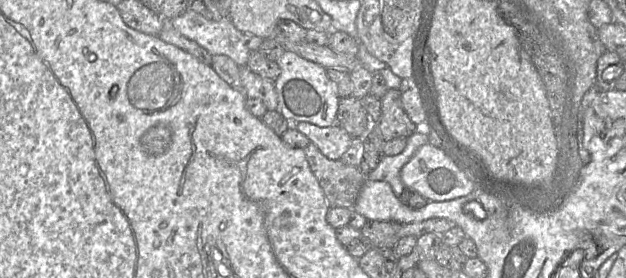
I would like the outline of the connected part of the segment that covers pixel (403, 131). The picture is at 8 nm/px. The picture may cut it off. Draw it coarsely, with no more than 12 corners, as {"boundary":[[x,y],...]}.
{"boundary":[[399,89],[381,100],[376,123],[385,142],[408,138],[417,126],[406,114]]}

